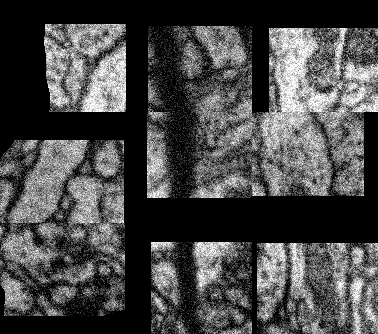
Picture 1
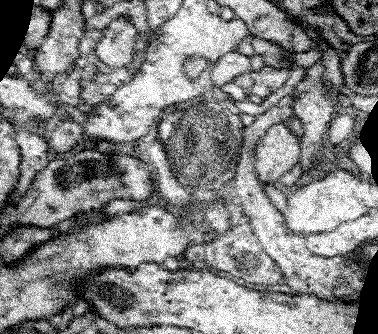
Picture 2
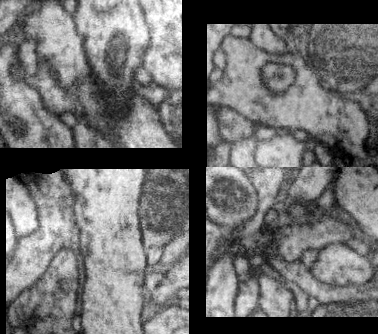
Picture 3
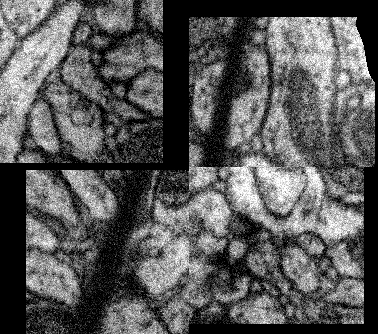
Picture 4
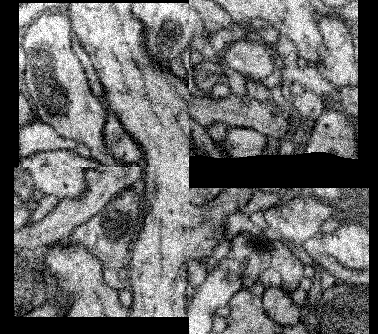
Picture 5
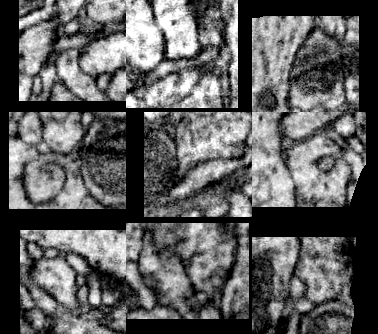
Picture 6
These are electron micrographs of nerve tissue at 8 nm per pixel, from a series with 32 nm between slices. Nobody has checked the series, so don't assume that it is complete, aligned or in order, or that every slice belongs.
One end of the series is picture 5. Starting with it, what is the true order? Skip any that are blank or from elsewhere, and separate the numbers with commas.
5, 2, 3, 6, 1, 4

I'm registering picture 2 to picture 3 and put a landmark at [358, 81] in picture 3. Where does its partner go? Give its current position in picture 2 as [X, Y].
[167, 141]

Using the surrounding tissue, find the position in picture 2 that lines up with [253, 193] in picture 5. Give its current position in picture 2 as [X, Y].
[342, 55]

